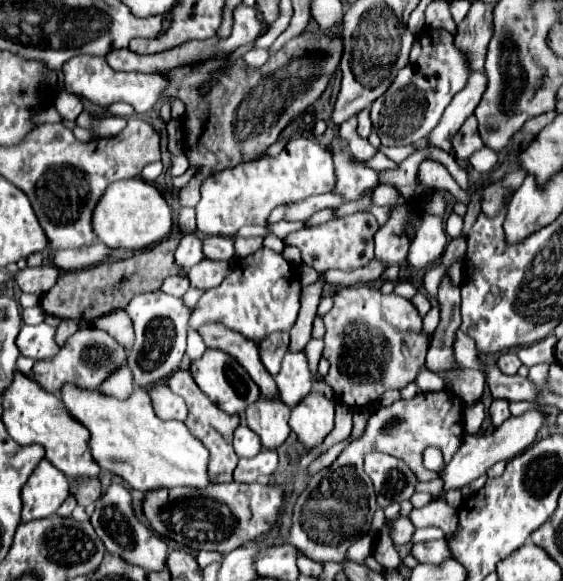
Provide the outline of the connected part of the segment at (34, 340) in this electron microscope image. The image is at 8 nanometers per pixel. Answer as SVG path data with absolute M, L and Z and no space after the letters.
M45 322L37 326L23 326L17 336L17 348L23 356L33 360L53 358L59 352L55 342L55 328Z

